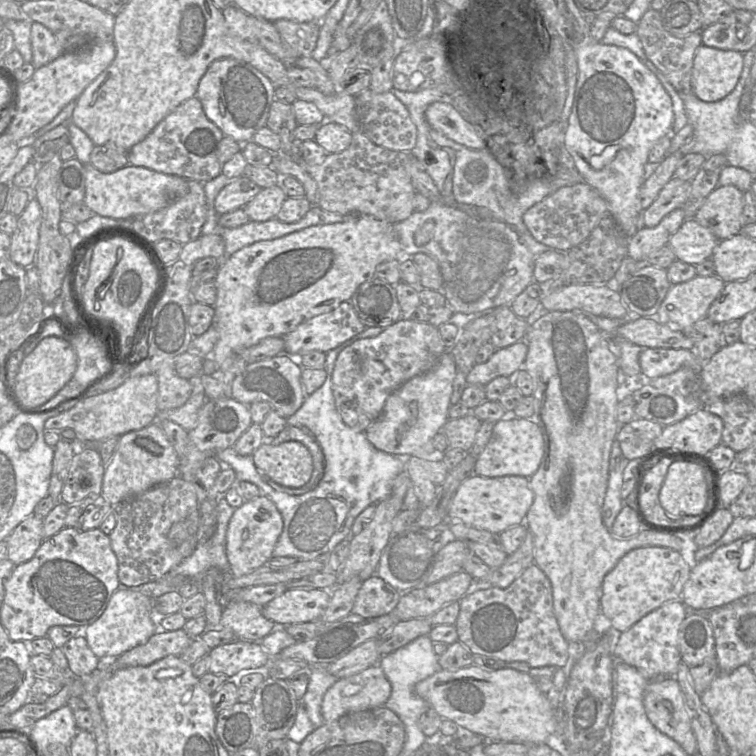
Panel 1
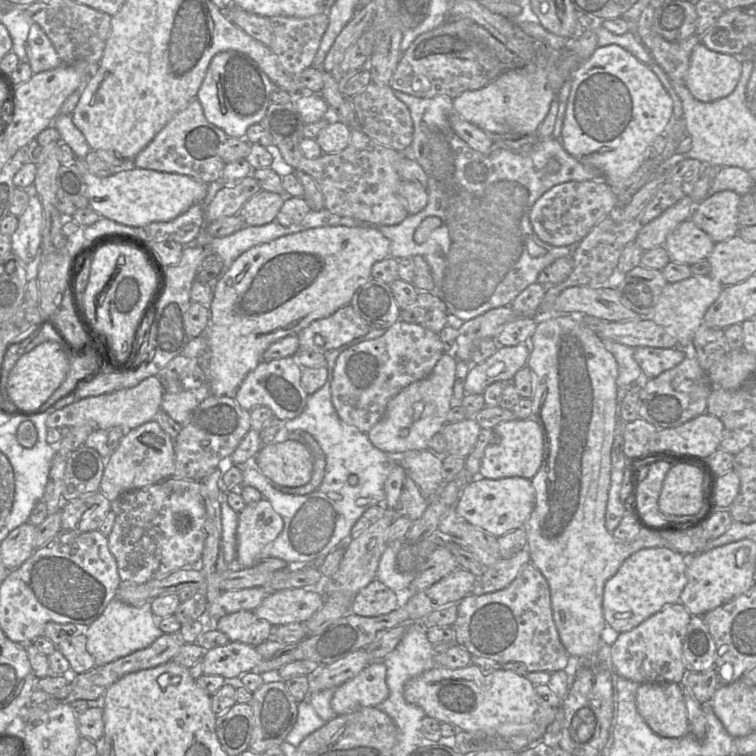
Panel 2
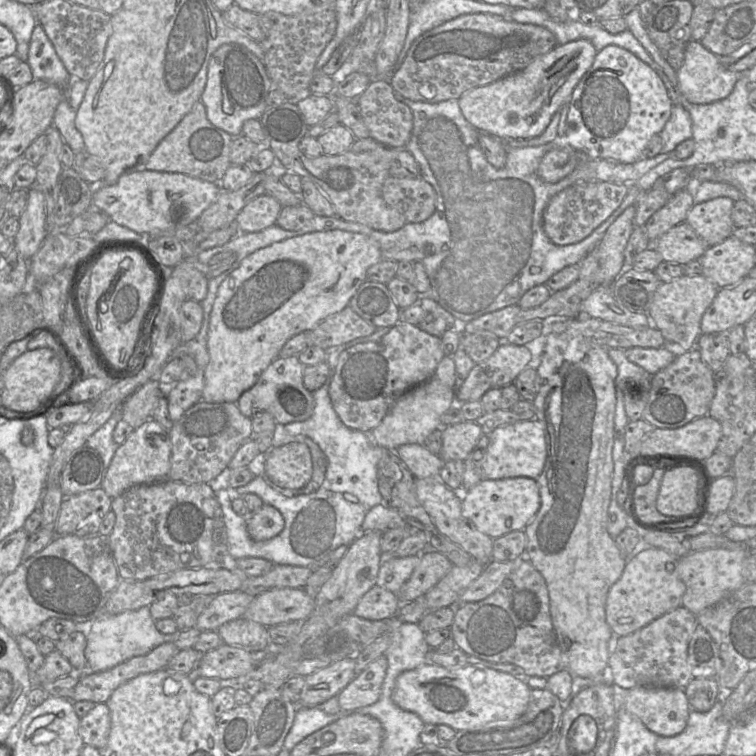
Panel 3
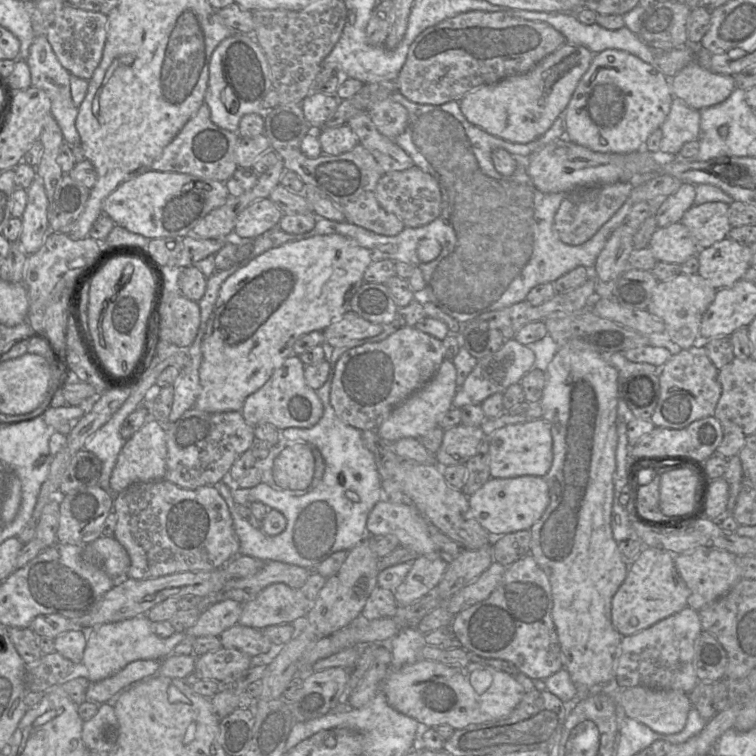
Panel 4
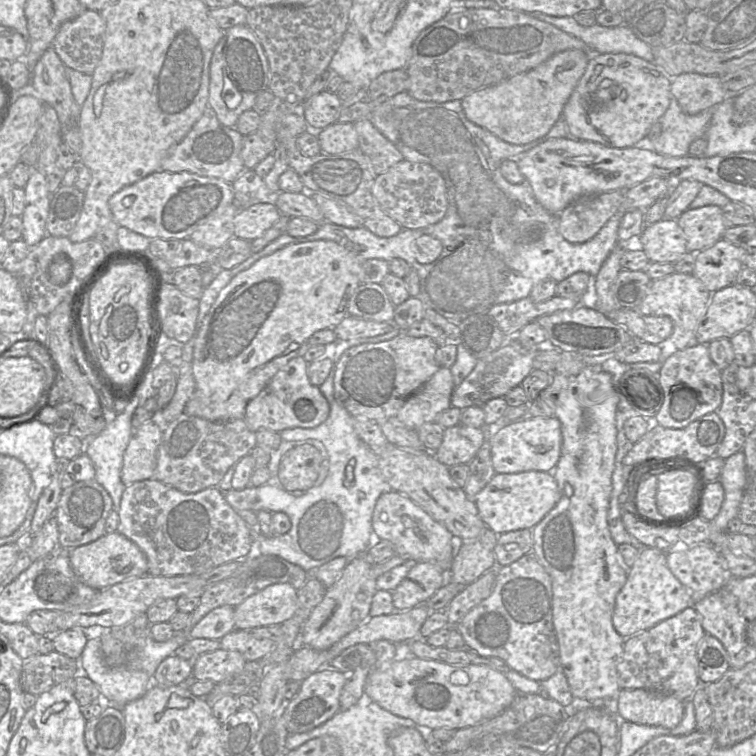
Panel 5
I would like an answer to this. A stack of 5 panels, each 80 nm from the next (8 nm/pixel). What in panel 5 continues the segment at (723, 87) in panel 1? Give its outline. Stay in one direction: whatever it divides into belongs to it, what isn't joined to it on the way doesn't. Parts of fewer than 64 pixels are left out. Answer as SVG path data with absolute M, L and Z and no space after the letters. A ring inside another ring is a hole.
M683 73L671 78L671 94L688 115L696 115L726 98L719 76L698 73Z

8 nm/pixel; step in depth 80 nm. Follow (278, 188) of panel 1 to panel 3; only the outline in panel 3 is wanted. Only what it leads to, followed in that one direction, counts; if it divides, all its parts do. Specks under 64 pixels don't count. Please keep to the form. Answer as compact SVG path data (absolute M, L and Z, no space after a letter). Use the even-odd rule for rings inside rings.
M263 194L250 201L236 218L239 233L253 233L276 224L283 206L273 197Z

